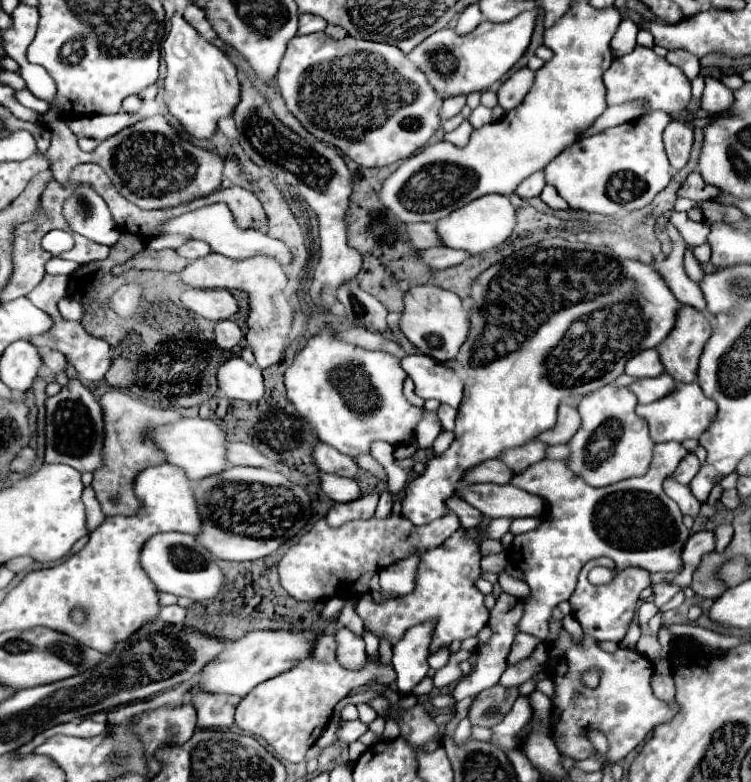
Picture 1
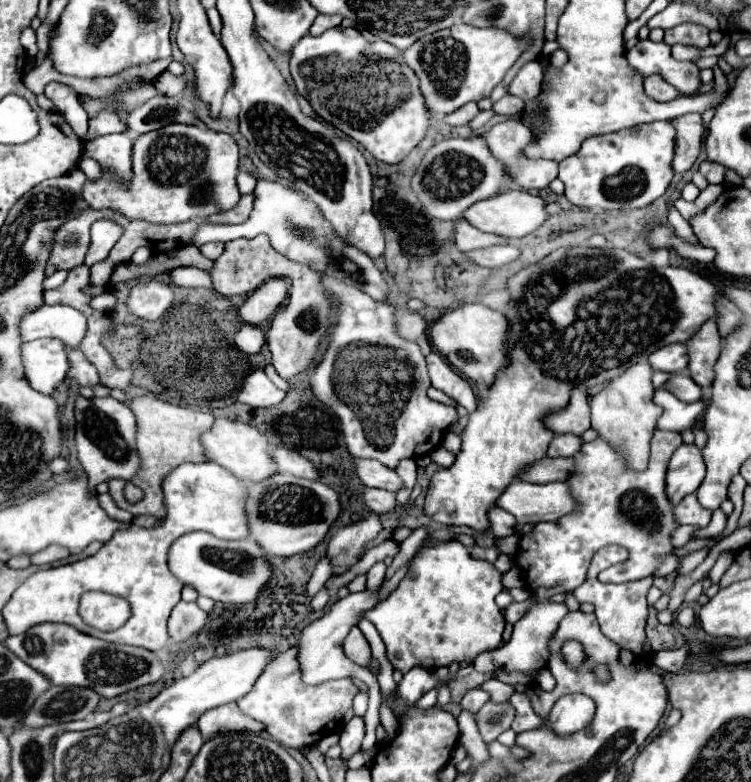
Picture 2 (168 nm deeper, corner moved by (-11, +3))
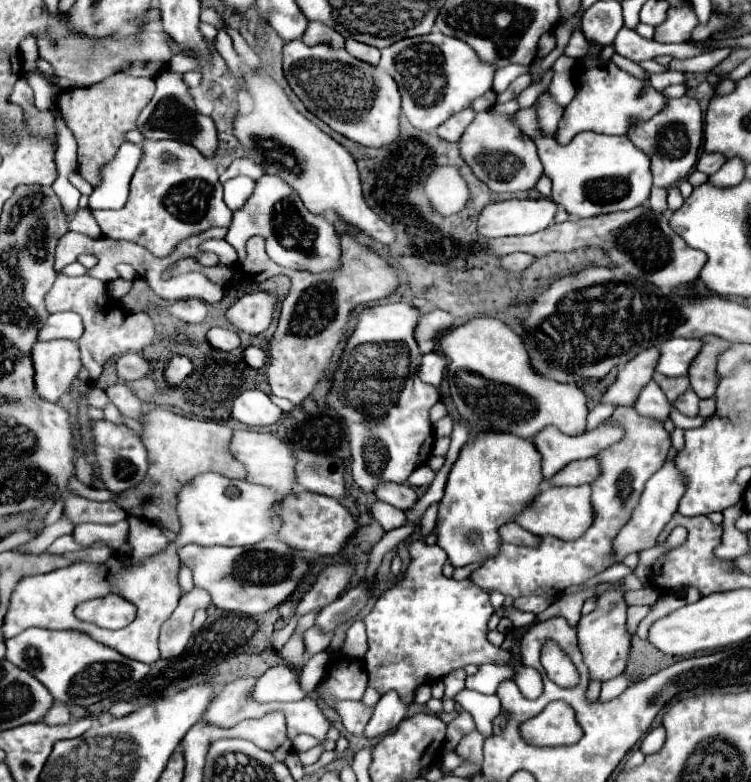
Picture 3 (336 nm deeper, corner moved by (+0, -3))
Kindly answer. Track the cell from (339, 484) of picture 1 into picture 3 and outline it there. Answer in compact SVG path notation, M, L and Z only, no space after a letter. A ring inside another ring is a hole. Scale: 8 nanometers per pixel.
M375 501L371 505L371 513L373 513L373 519L379 521L385 531L401 527L405 523L405 513L389 503L383 503L383 501Z

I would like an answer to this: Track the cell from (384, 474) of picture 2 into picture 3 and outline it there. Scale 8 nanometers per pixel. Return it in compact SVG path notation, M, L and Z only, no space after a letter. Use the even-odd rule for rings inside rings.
M393 481L379 483L373 489L373 493L375 493L375 497L379 501L385 501L385 503L389 503L393 507L399 507L399 509L409 509L417 501L417 495L415 495L415 491L409 485L393 483Z

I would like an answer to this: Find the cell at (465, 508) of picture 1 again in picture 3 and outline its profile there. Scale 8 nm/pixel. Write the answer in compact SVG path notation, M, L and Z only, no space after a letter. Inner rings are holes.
M505 523L499 527L499 537L505 543L513 543L513 545L537 545L537 537L531 535L529 531L525 531L523 527L519 527L517 523Z

